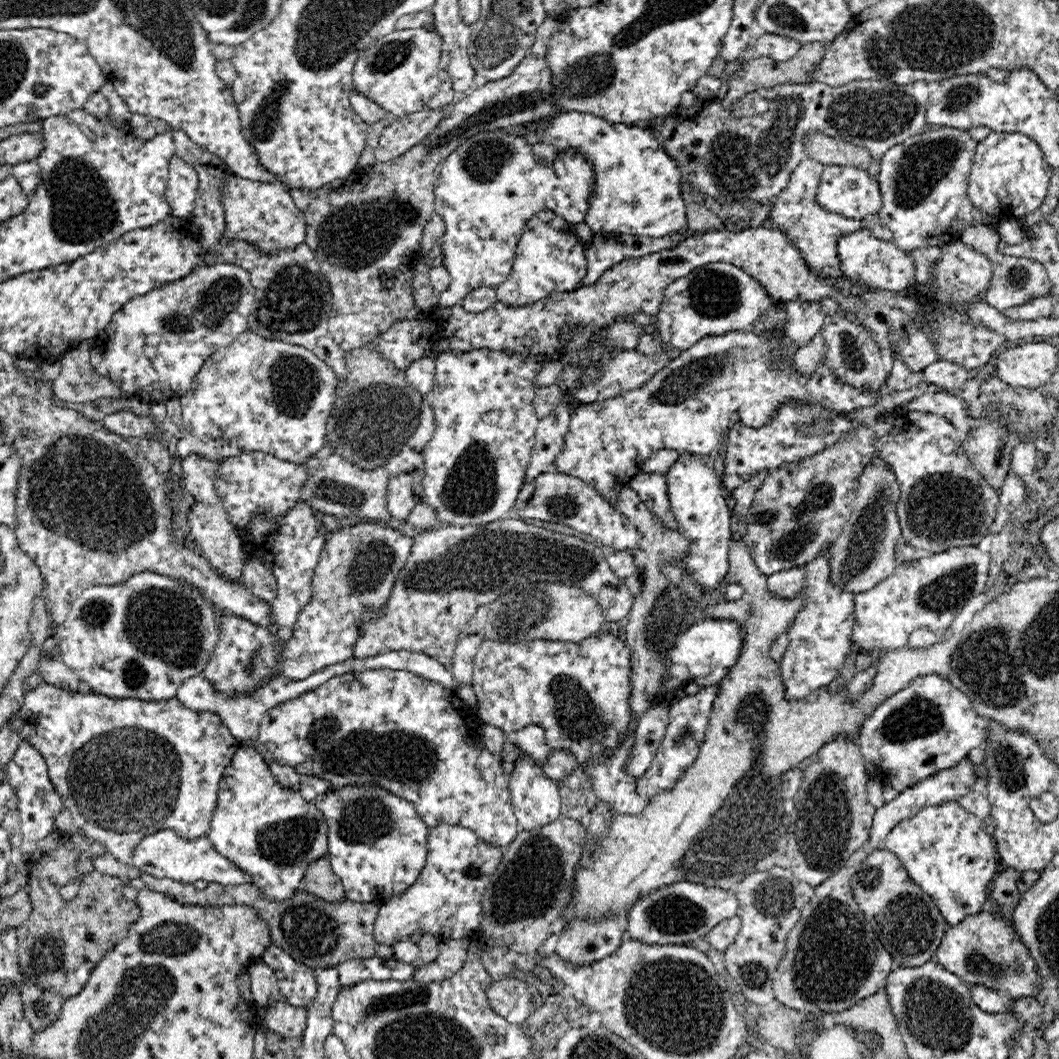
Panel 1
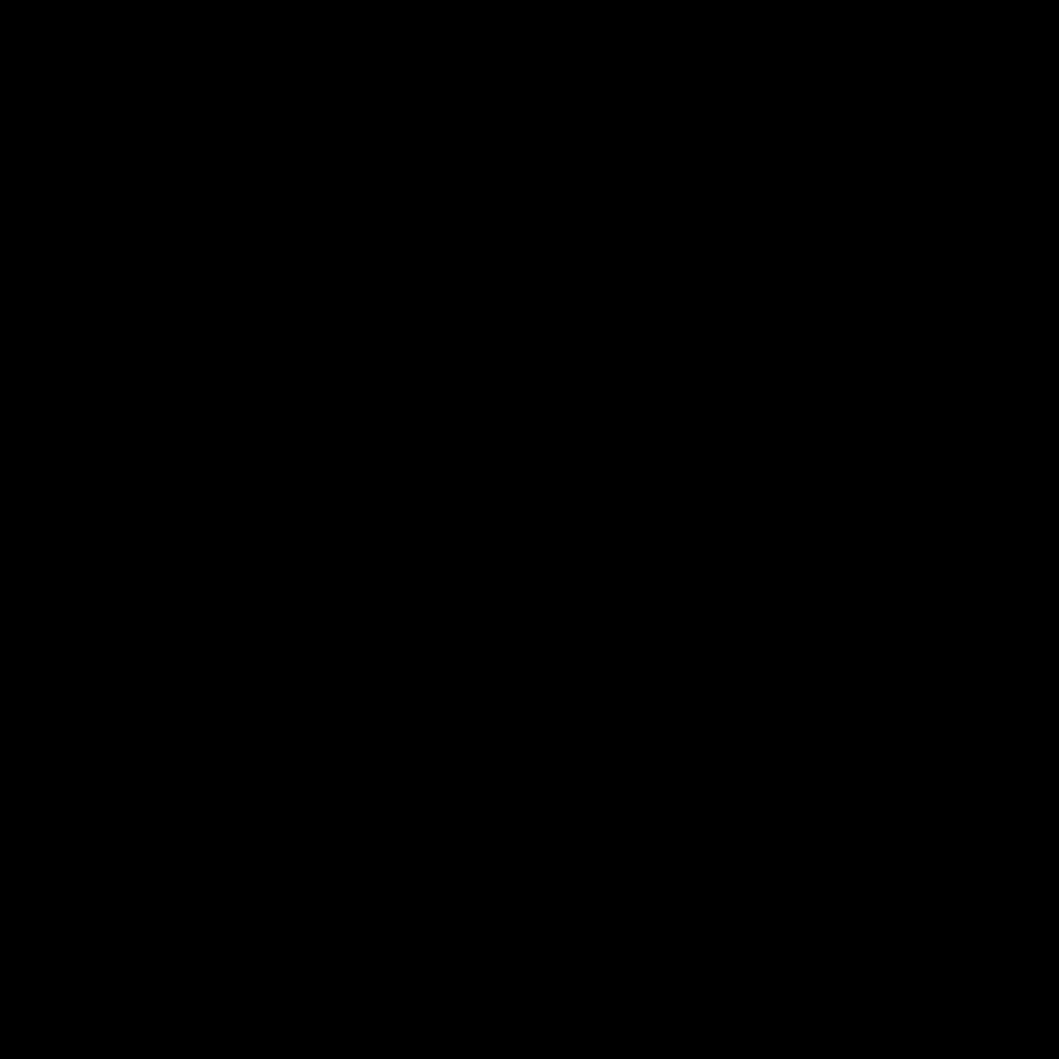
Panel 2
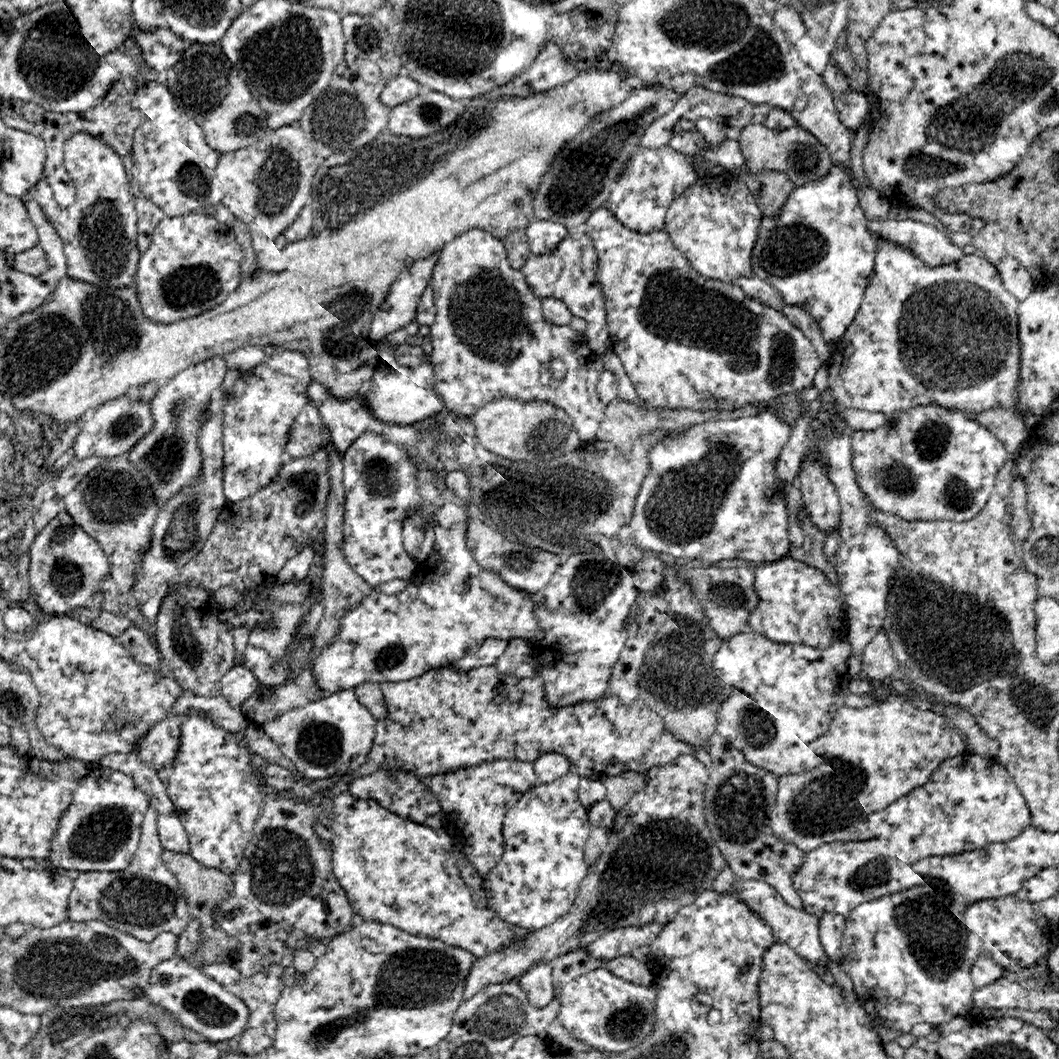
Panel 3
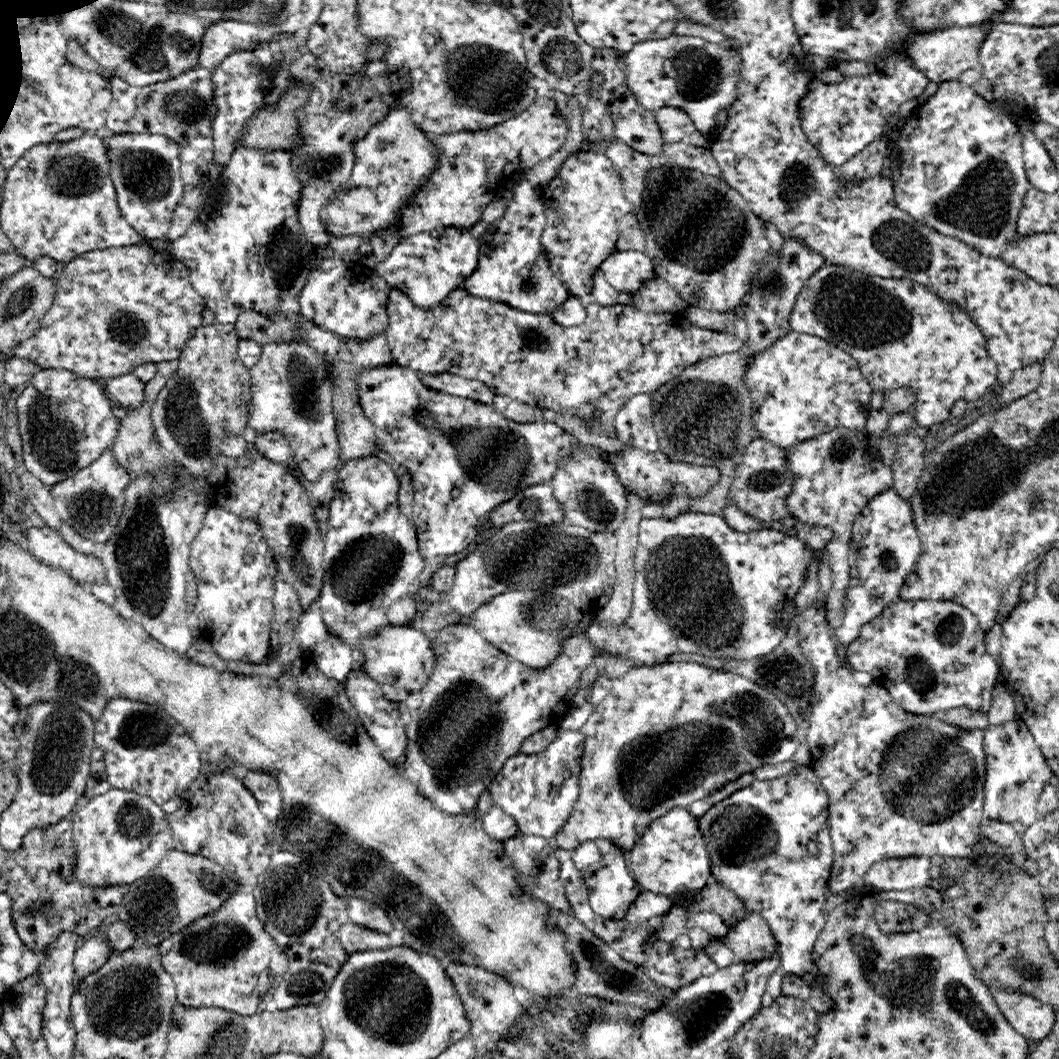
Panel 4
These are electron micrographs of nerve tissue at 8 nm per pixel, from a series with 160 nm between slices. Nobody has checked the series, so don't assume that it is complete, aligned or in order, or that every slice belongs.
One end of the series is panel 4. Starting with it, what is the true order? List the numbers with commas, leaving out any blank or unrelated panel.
4, 3, 1

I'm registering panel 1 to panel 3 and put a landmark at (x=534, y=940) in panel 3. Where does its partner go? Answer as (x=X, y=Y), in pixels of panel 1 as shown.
(x=474, y=132)

